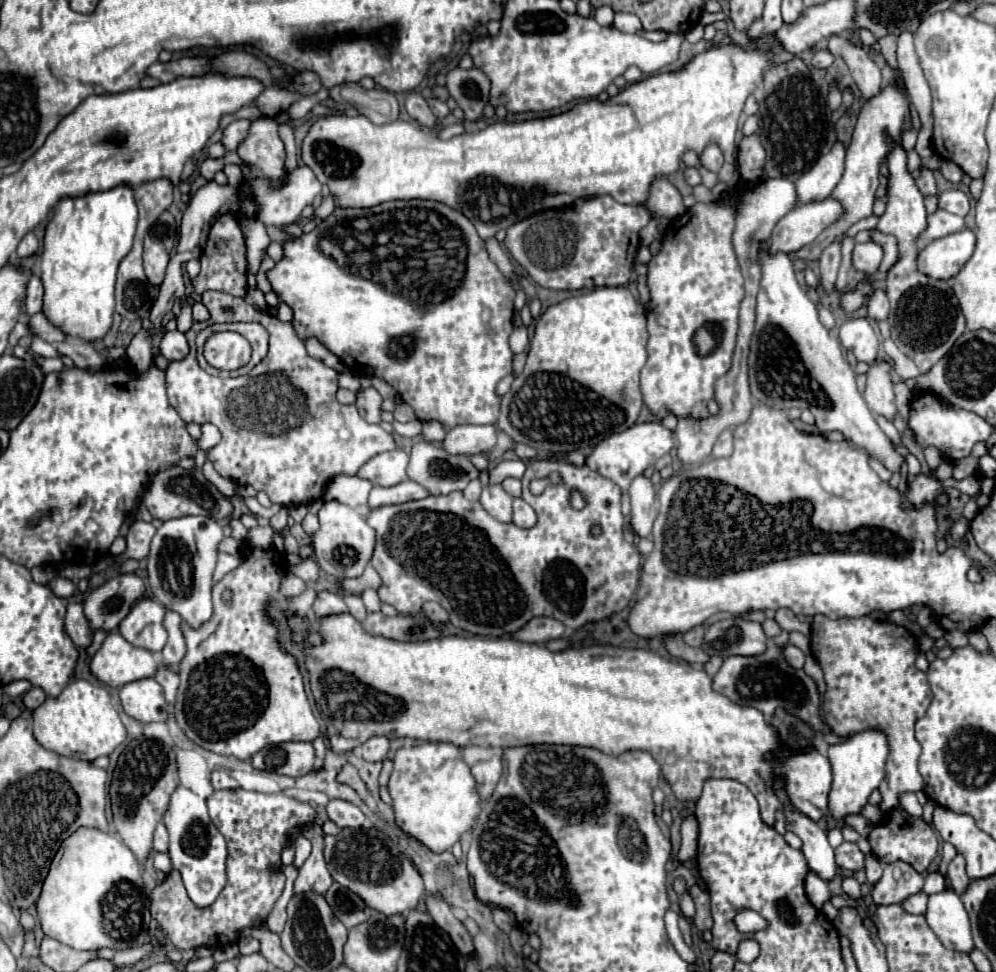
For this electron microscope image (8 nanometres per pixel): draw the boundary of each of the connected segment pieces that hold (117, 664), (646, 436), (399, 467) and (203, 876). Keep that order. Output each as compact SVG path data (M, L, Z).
M110 632L90 660L90 672L102 684L114 688L154 676L156 668L158 662L152 652L132 646L118 632Z
M658 420L642 422L642 424L634 424L632 428L620 432L620 434L614 434L614 436L602 440L602 444L598 444L586 456L586 466L590 470L614 480L614 484L618 484L622 492L628 492L628 486L634 480L634 476L638 476L638 472L644 472L648 466L656 464L658 458L672 452L674 446L676 446L674 432L668 430L662 422L658 422Z
M390 450L376 454L370 458L360 470L358 476L374 482L376 486L394 486L402 480L406 480L406 466L408 466L408 454L404 450Z
M178 786L172 794L170 806L164 814L164 824L170 834L170 858L172 866L180 870L184 886L188 890L188 896L194 900L194 904L200 904L200 908L210 906L222 888L226 886L226 840L218 832L218 828L212 824L206 800L194 794L192 790Z

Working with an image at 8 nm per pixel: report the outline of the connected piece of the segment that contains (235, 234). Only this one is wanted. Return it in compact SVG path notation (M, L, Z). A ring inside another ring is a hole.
M226 214L214 222L200 262L202 262L202 270L198 278L192 280L196 290L224 290L224 292L232 292L232 296L244 296L248 264L246 264L246 244L242 230L238 228L236 216Z

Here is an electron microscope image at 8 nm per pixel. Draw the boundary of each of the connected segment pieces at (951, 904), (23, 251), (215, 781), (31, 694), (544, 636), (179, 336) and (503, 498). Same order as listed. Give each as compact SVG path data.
M946 890L930 896L926 922L930 924L930 928L946 948L964 954L970 954L974 950L970 920L966 916L960 896L954 890Z
M28 232L28 234L22 238L22 242L18 244L18 256L20 256L20 258L26 258L26 256L32 256L36 250L38 250L38 240L36 240L34 232Z
M214 770L210 782L212 782L214 790L220 790L220 788L238 788L240 786L226 770Z
M30 688L30 690L24 694L24 706L26 706L28 710L36 710L44 700L46 700L46 694L42 692L42 688Z
M534 618L530 620L530 624L526 624L526 628L518 630L514 638L522 642L546 644L552 638L562 638L564 632L566 632L566 626L556 618Z
M174 330L164 334L164 338L158 344L158 350L166 360L172 362L172 360L182 360L182 356L188 354L188 344L184 334L180 330Z
M490 484L482 490L480 504L484 510L494 516L500 522L512 522L512 496L500 486L500 484Z

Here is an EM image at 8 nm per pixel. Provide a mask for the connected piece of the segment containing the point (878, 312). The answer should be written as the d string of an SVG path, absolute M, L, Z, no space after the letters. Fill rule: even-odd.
M874 290L874 294L868 300L868 316L872 320L880 322L880 320L886 320L888 310L890 310L890 302L888 302L886 292L884 290Z

